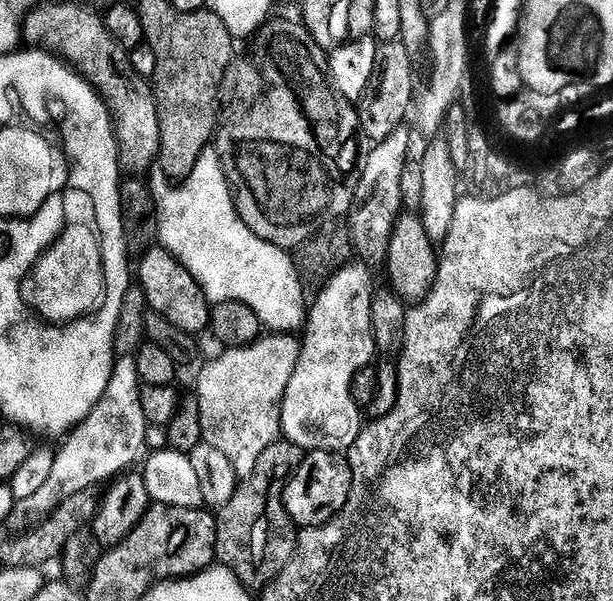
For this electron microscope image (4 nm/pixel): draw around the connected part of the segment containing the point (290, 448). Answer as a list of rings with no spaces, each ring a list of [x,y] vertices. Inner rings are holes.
[[[270,443],[261,450],[258,462],[254,470],[237,482],[233,493],[227,501],[217,510],[214,522],[216,523],[216,551],[215,558],[225,568],[237,570],[253,558],[256,547],[264,547],[268,538],[268,519],[266,508],[268,507],[269,493],[275,488],[278,476],[295,464],[300,450],[298,446],[289,443]],[[287,468],[287,469],[286,469]],[[286,469],[286,470],[285,470]]]

